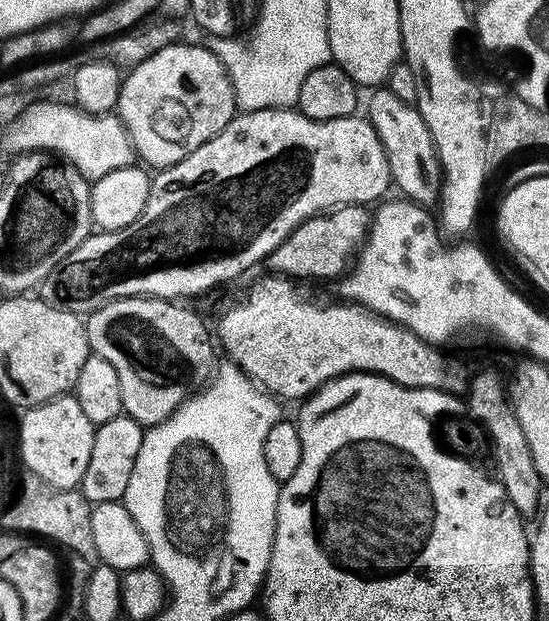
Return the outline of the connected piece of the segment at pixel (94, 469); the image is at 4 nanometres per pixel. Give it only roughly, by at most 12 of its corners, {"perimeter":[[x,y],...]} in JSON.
{"perimeter":[[96,424],[79,484],[91,505],[122,502],[146,428]]}

